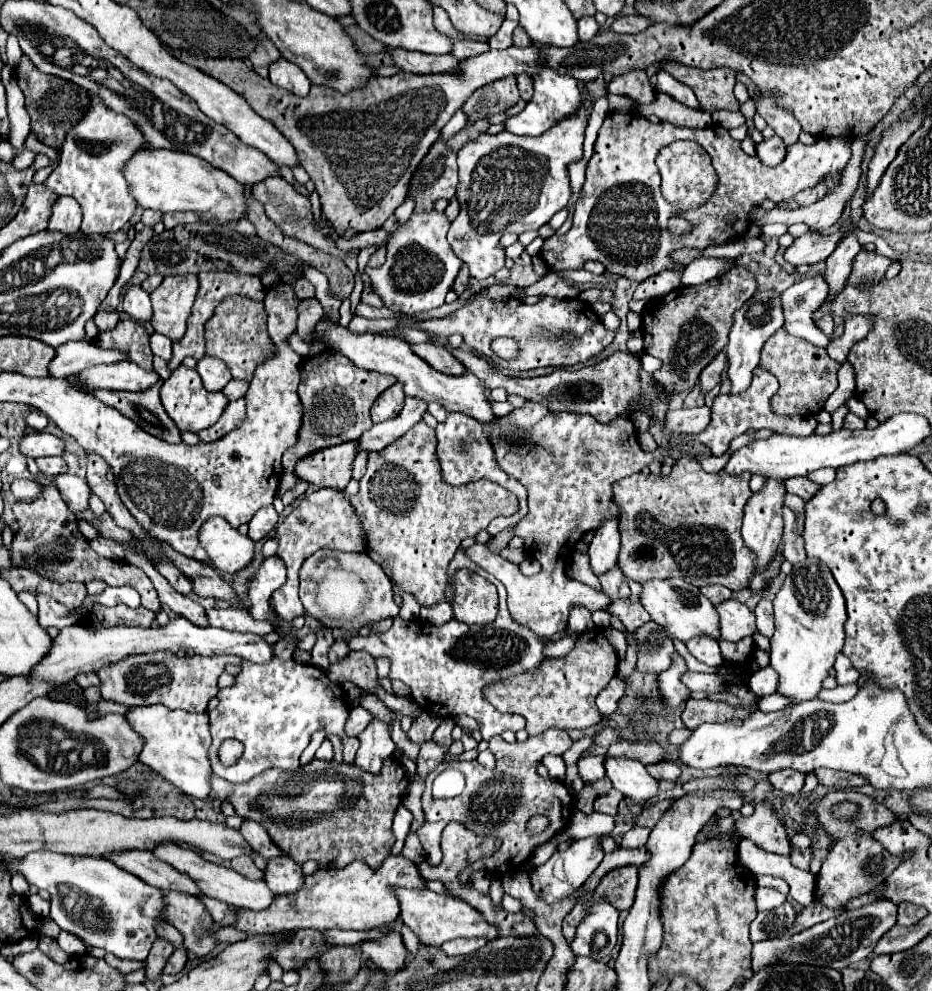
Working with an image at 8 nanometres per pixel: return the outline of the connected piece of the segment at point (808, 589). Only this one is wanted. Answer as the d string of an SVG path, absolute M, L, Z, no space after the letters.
M807 557L787 575L783 587L775 595L775 635L771 637L771 667L779 675L777 693L791 703L817 699L823 679L835 663L835 655L843 647L843 625L847 621L845 599L835 583L829 567L819 559Z

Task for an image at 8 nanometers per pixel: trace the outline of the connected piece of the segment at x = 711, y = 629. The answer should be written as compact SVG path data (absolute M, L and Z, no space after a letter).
M651 579L647 583L641 585L641 597L639 603L647 609L647 613L651 615L651 619L655 623L659 623L671 637L679 639L679 641L687 641L695 635L711 635L715 639L719 639L719 617L717 611L713 607L713 603L709 603L709 599L705 599L697 587L693 587L691 583L683 581L683 579Z

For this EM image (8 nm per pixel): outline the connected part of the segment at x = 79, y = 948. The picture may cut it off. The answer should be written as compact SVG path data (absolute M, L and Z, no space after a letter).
M61 931L59 933L57 943L69 955L79 955L79 953L85 953L87 951L87 945L81 939L77 939L77 935L69 935L67 931Z

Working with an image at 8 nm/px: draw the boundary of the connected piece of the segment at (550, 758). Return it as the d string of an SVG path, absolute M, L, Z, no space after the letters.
M545 755L545 759L543 759L541 763L547 767L551 779L559 779L559 781L565 779L565 775L567 775L567 767L565 767L563 757L559 757L559 755Z

